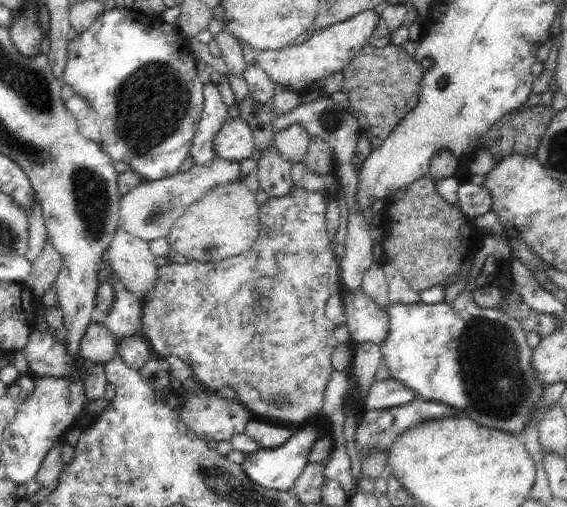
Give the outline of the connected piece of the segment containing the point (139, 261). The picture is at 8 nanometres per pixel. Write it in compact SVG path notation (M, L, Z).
M117 227L115 236L113 236L113 240L109 243L105 254L109 257L109 266L113 269L113 273L125 283L127 290L143 300L145 294L153 288L154 282L157 280L159 268L154 262L156 256L151 254L148 242L141 241L125 232L123 228Z

